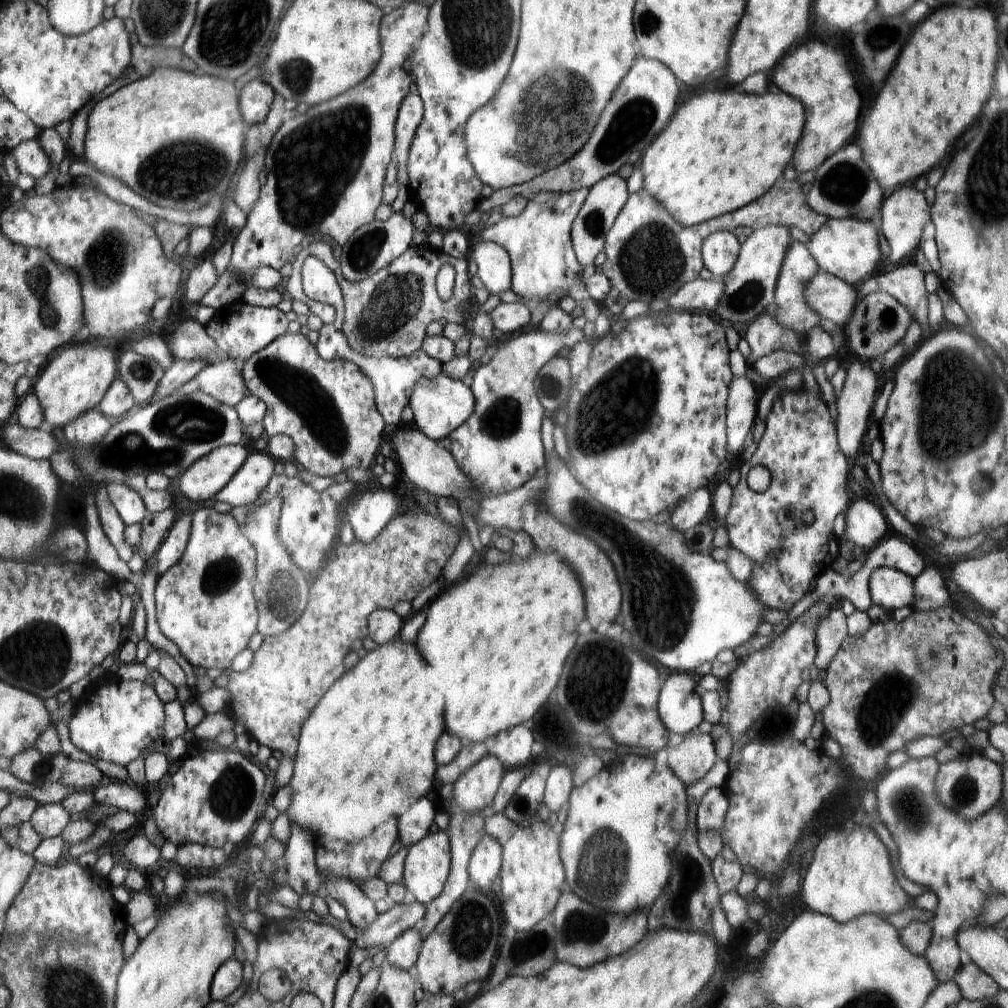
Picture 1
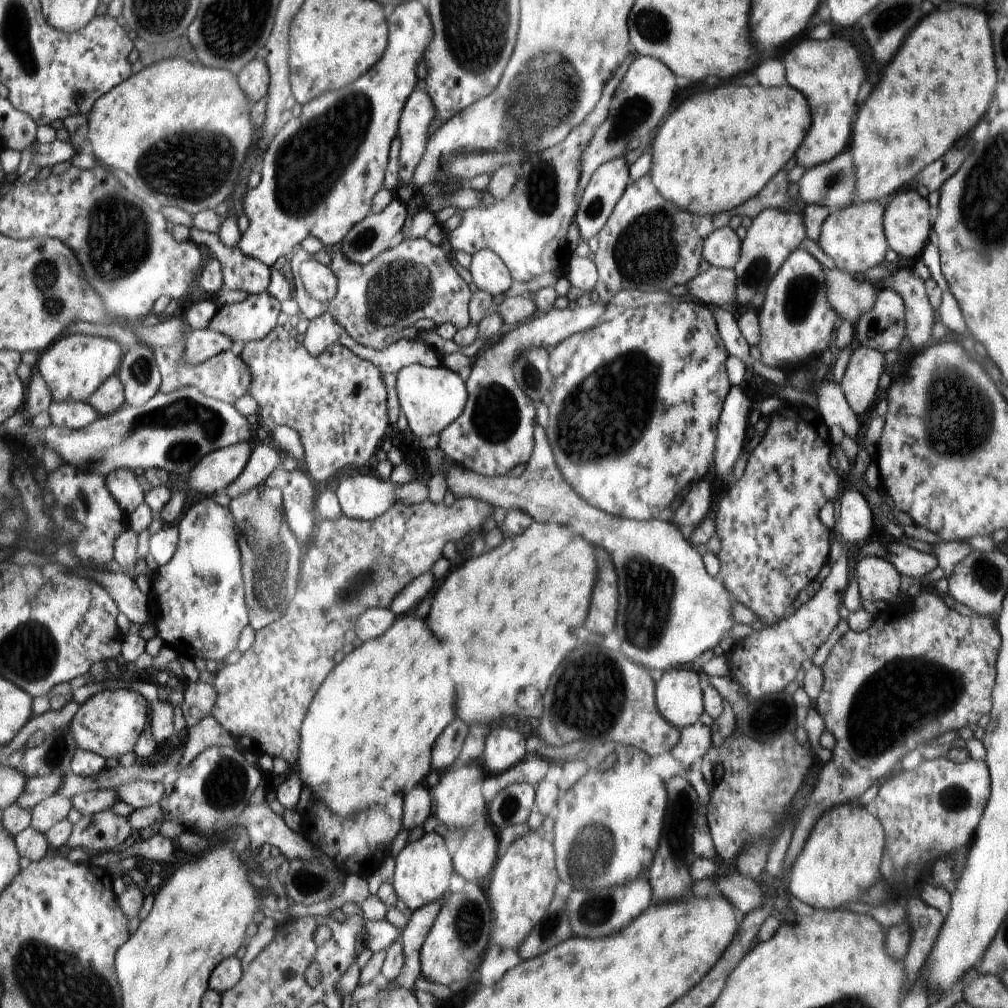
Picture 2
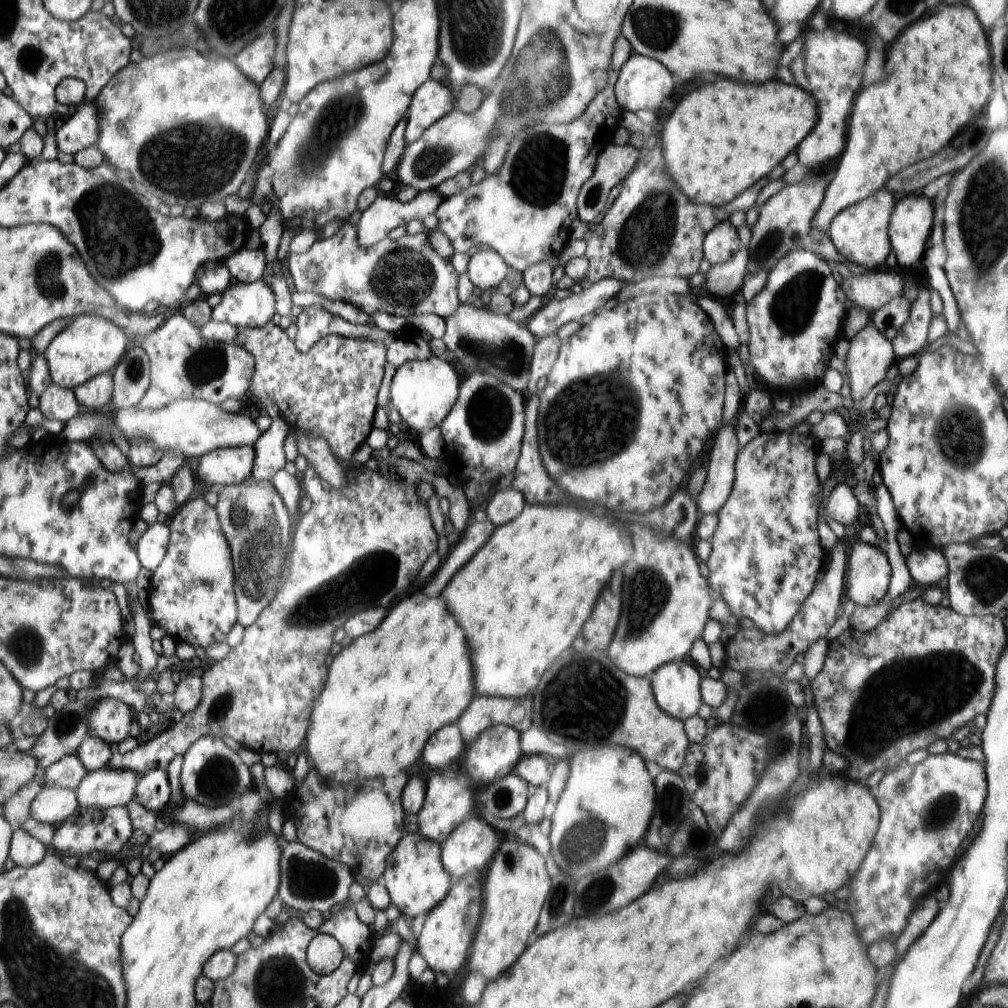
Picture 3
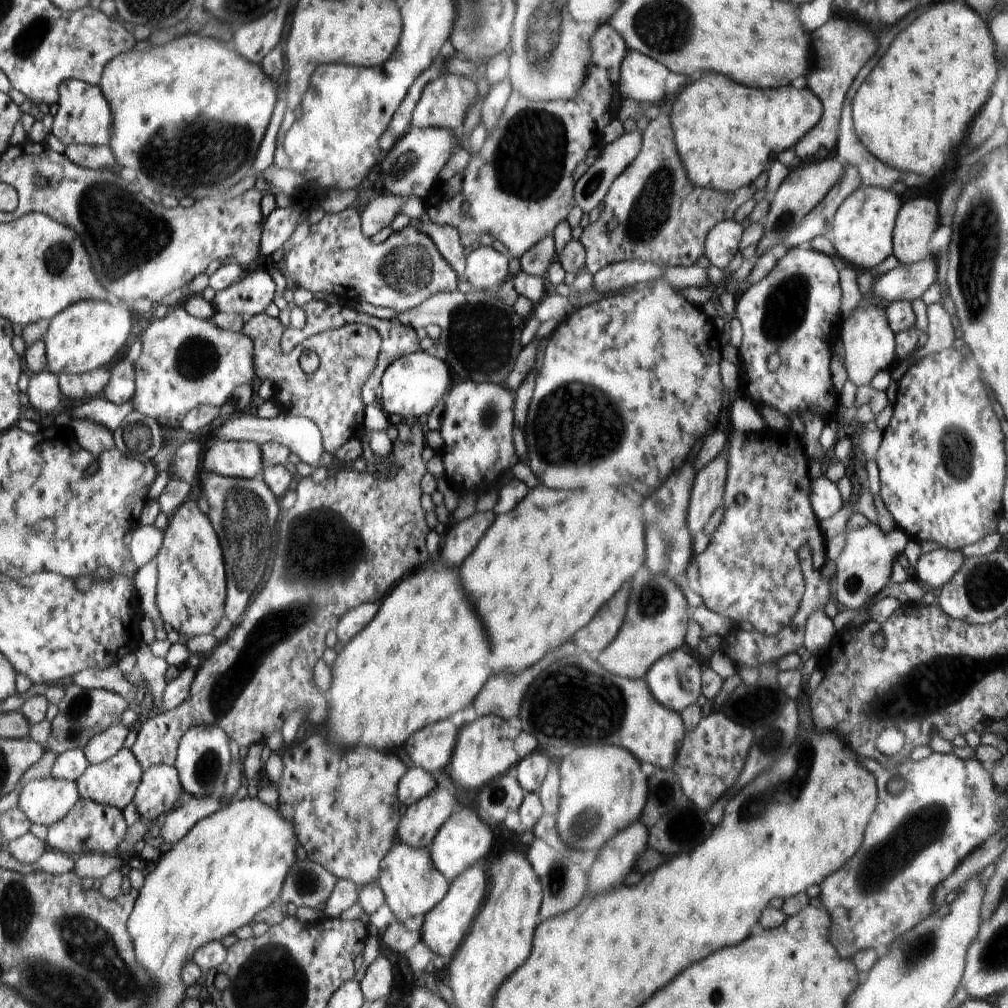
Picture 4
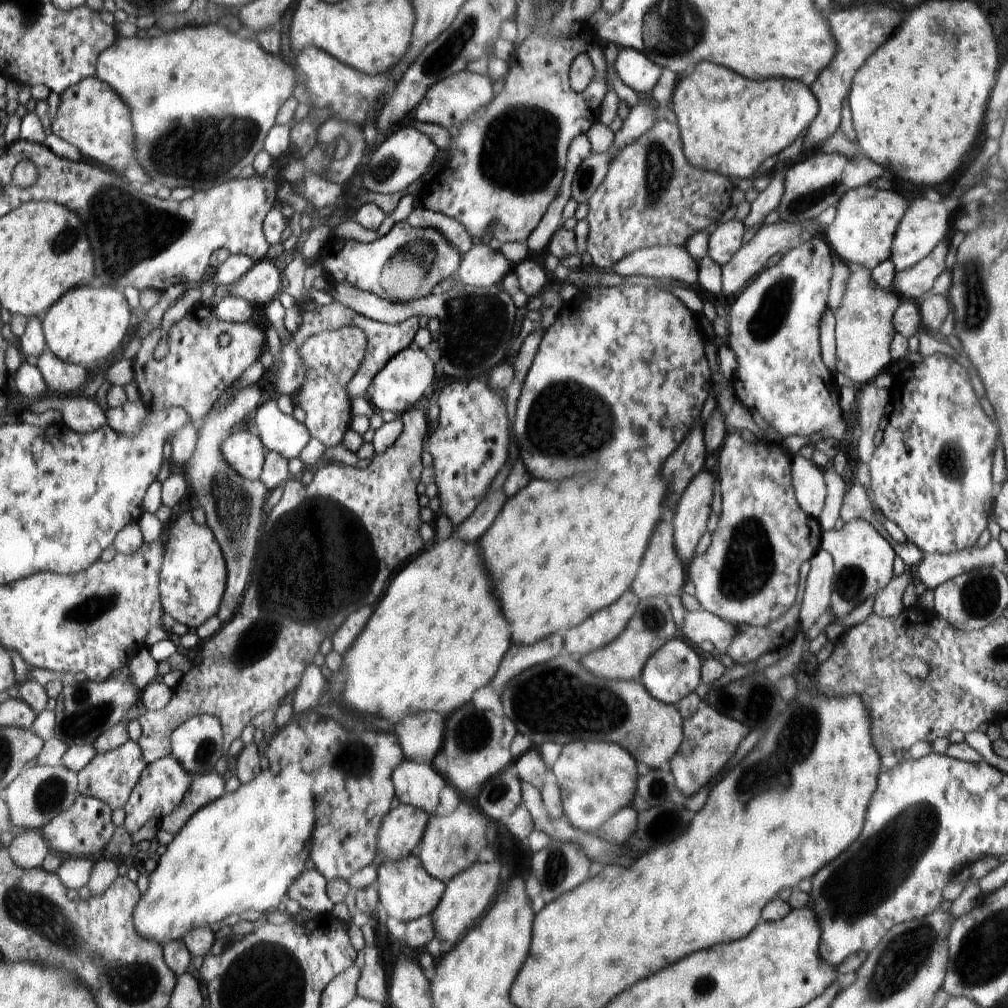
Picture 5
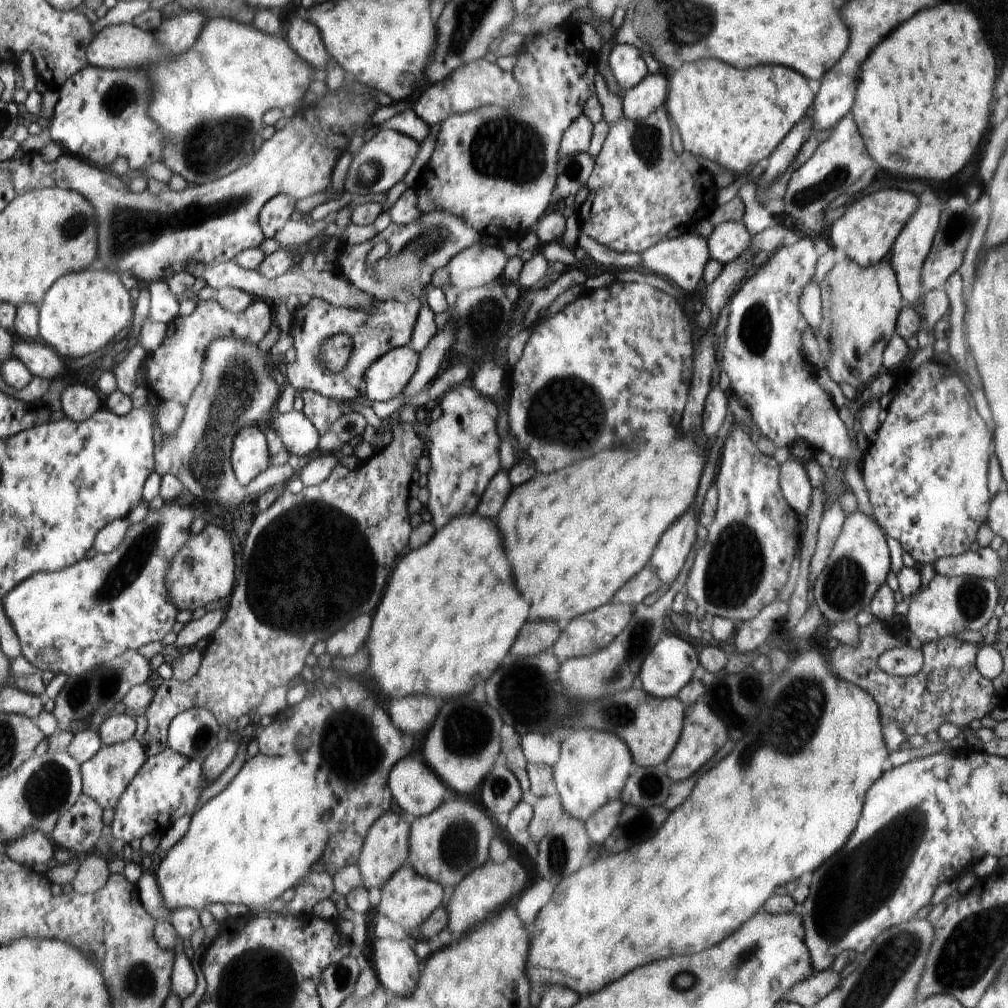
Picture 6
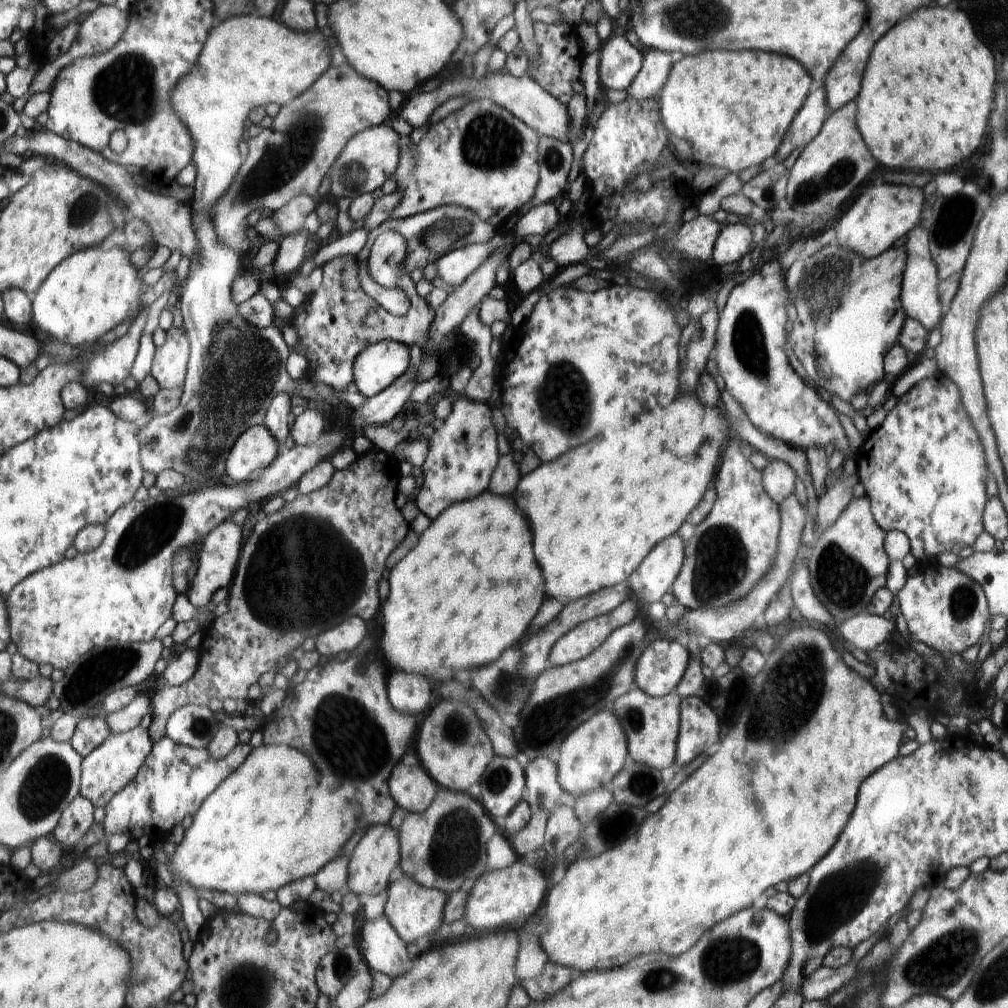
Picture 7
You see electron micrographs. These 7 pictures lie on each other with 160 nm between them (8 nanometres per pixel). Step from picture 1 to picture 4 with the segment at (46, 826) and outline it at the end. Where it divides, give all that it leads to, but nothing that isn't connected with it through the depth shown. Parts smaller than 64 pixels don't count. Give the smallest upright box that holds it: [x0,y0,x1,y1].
[17,776,80,827]

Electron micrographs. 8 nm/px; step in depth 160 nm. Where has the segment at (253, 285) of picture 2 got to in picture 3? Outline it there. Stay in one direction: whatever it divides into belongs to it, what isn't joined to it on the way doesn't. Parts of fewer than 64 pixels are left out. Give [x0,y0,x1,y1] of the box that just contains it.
[224,247,267,283]

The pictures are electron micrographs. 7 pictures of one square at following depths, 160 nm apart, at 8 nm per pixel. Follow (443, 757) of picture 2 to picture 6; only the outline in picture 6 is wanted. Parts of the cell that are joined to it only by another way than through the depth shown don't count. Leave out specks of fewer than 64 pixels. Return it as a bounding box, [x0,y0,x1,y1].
[388,696,438,736]

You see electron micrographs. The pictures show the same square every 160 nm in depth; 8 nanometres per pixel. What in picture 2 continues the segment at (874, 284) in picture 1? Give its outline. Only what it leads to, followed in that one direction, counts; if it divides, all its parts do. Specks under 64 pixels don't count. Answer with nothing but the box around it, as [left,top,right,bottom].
[876,268,934,355]

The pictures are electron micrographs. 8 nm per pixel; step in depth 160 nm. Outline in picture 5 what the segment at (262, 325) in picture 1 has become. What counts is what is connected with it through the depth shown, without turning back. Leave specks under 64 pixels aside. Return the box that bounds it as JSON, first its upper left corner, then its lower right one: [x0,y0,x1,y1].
[230,258,282,306]

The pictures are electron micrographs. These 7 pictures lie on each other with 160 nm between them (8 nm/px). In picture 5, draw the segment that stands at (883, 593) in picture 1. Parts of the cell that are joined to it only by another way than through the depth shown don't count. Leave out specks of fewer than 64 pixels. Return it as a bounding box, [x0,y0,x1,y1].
[821,519,896,621]

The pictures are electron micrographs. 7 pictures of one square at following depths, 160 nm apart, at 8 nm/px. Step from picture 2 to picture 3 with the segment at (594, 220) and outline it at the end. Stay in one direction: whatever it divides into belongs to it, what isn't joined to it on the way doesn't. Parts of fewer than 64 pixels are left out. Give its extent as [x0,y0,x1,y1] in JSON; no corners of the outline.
[577,141,643,226]

